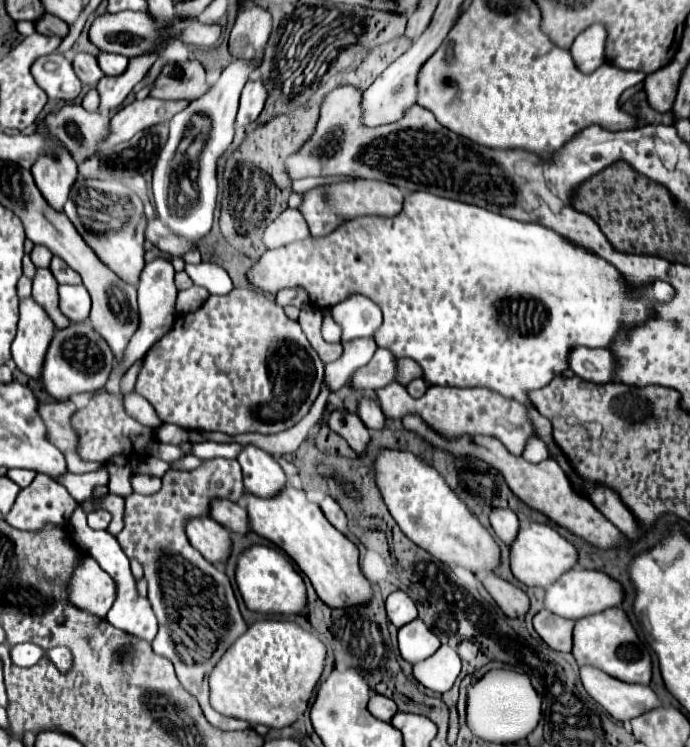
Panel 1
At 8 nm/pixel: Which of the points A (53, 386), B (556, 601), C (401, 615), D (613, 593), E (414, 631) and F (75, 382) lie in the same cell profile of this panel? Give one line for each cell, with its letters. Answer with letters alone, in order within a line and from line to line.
A F
B D
C
E

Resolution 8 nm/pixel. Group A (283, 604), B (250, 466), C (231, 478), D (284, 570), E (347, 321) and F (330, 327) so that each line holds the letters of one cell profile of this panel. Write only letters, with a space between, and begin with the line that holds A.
A D
B
C
E
F

